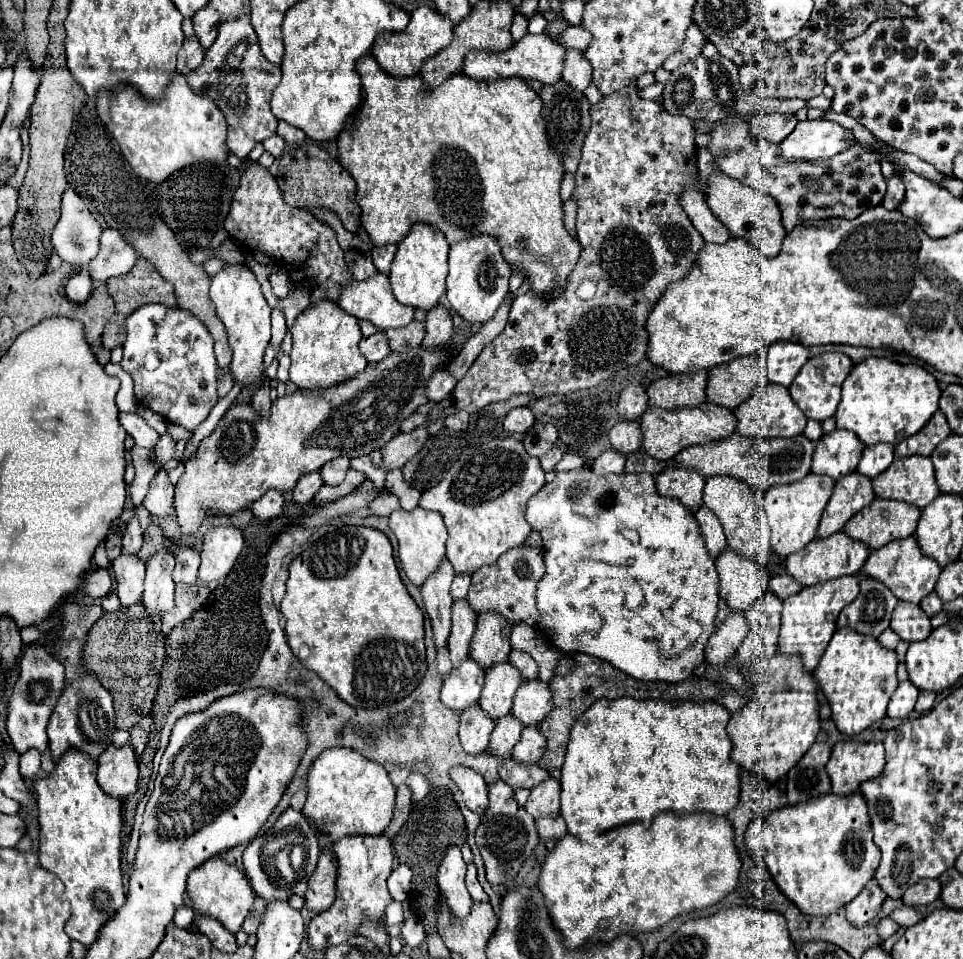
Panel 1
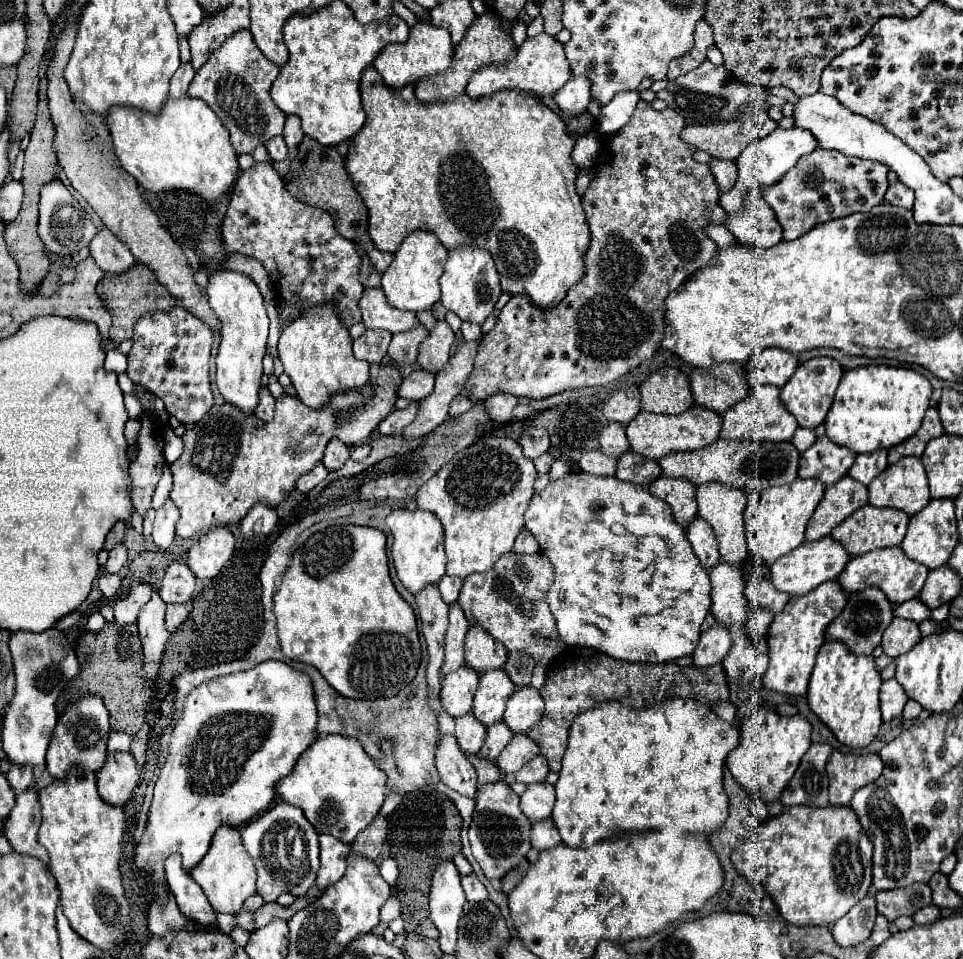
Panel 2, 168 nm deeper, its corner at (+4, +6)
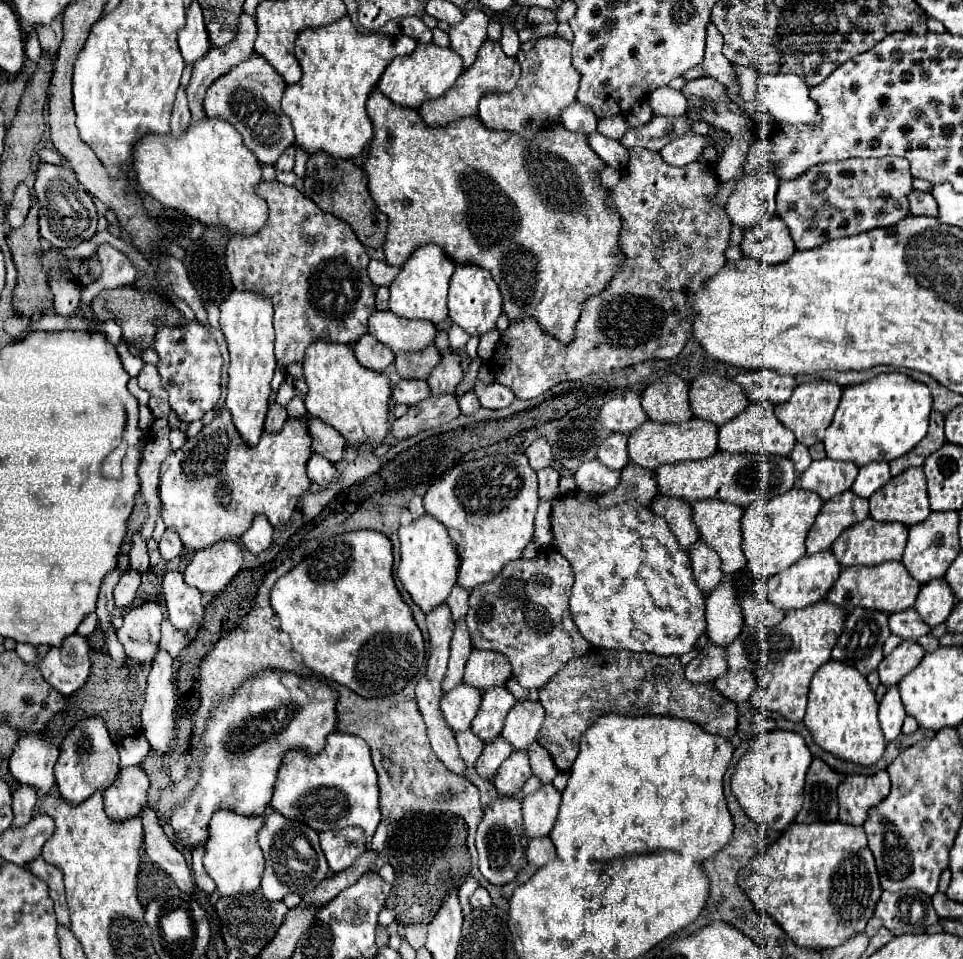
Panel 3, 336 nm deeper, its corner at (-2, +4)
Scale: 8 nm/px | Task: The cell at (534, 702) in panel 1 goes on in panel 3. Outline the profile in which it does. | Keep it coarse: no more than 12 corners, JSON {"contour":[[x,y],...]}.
{"contour":[[516,702],[502,738],[528,750],[544,722],[540,702]]}

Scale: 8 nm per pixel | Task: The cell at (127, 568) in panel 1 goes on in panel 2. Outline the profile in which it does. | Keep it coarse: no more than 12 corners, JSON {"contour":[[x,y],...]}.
{"contour":[[134,582],[114,604],[118,626],[136,622],[152,586]]}

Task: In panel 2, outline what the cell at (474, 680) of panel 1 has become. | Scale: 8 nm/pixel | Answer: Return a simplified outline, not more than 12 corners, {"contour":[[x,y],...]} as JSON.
{"contour":[[478,672],[442,678],[442,708],[458,718],[472,710]]}

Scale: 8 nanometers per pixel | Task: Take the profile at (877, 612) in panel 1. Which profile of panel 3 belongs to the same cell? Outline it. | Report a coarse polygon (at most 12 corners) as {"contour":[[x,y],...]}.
{"contour":[[854,608],[832,660],[868,676],[884,658],[888,614]]}

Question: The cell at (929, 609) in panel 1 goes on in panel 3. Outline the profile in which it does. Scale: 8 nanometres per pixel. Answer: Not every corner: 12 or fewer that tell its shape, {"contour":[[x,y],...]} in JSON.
{"contour":[[914,608],[890,614],[890,632],[916,640],[928,634],[928,626]]}

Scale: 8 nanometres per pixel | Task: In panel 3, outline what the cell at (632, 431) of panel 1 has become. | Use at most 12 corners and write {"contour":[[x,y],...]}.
{"contour":[[610,434],[598,460],[620,472],[628,464],[628,436]]}

